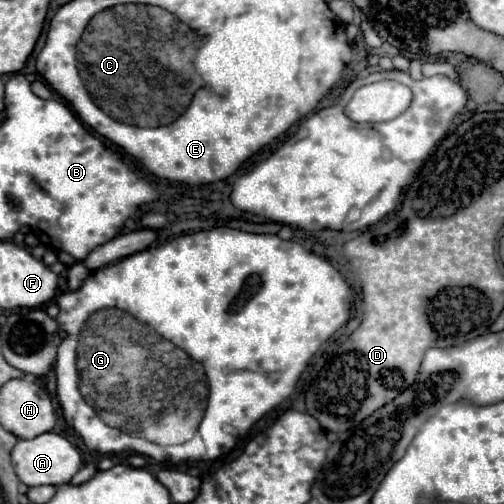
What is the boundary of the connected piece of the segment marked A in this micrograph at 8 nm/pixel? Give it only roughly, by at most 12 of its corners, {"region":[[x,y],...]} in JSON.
{"region":[[56,433],[18,439],[12,465],[28,487],[58,487],[82,457]]}

